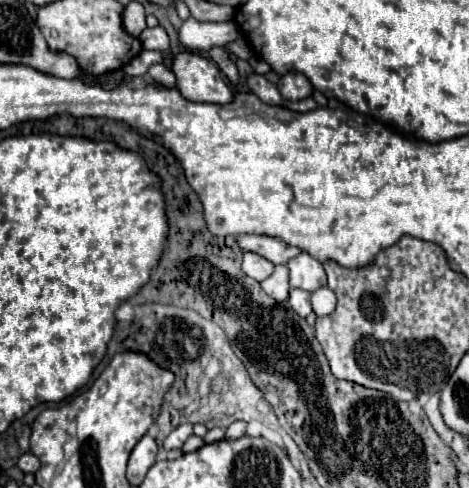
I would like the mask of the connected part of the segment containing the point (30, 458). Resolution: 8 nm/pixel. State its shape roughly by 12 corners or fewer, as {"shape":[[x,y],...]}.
{"shape":[[32,452],[20,456],[18,468],[22,472],[36,472],[40,468]]}

